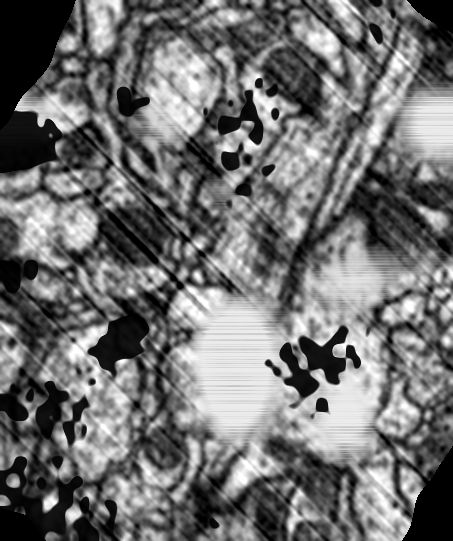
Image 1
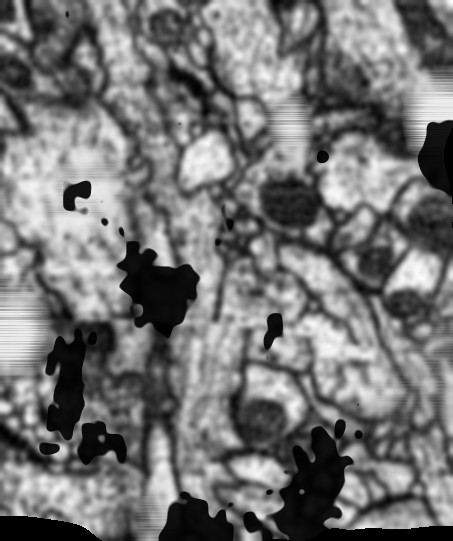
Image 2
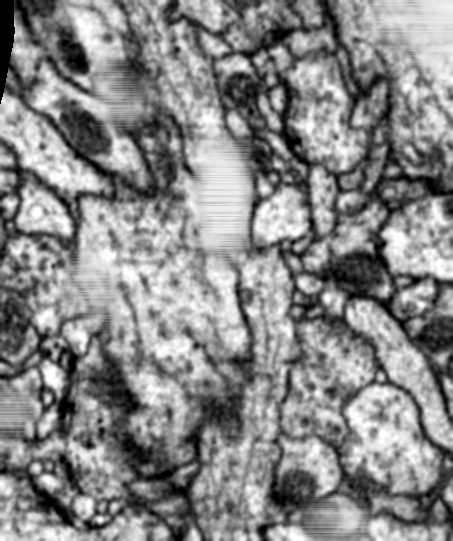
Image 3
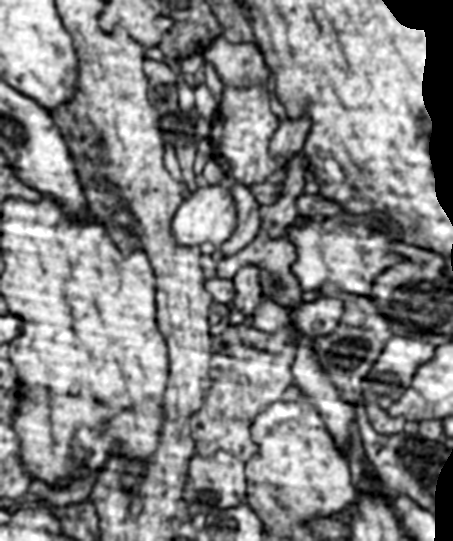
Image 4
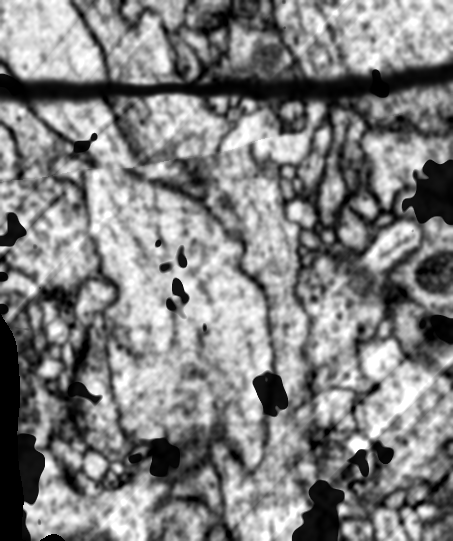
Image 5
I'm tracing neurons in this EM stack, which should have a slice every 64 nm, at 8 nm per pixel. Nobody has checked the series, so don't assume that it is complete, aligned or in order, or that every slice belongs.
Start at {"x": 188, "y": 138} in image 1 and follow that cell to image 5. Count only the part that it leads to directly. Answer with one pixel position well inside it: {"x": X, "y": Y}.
{"x": 415, "y": 409}

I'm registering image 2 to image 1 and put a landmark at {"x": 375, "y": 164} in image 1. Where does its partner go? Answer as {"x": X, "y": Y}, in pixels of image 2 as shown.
{"x": 139, "y": 374}

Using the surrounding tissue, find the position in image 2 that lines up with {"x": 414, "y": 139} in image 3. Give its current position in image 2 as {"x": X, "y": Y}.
{"x": 340, "y": 72}

